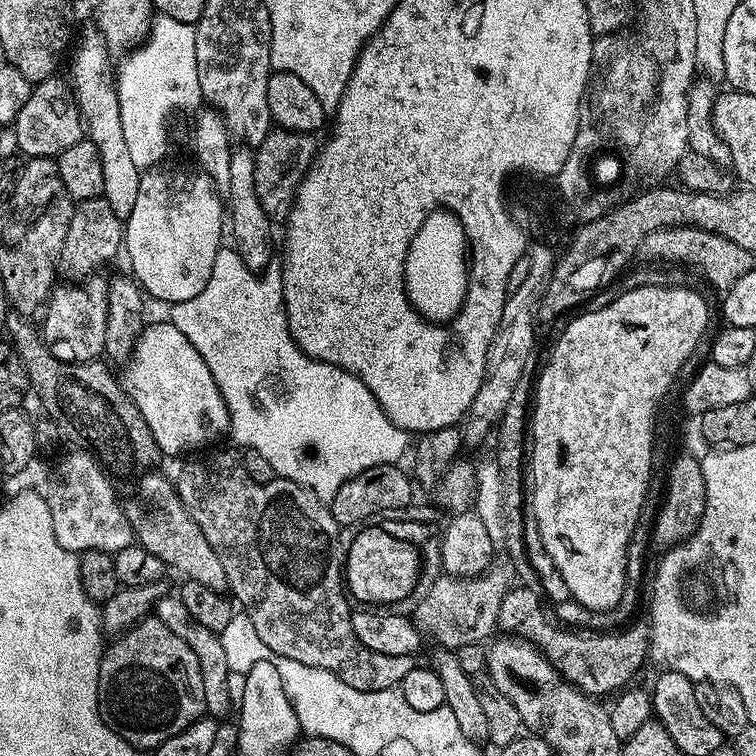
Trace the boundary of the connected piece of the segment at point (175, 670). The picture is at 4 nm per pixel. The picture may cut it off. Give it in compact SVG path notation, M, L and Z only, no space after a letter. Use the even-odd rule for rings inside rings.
M149 614L127 631L113 639L112 645L103 649L100 657L100 713L102 718L126 742L141 750L155 750L166 738L186 730L201 716L205 715L204 695L202 694L202 670L194 650L159 620Z

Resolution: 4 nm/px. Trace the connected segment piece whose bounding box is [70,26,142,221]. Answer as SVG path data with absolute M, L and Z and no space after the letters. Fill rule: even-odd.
M89 26L84 32L84 37L80 40L81 48L72 56L72 80L70 79L70 95L76 105L77 112L84 122L84 130L87 139L98 146L98 154L102 154L102 178L104 179L104 195L102 197L110 210L118 214L122 221L128 219L130 210L134 210L134 201L138 199L138 182L142 169L134 166L130 158L128 147L126 147L126 138L122 134L122 114L118 106L118 94L116 93L116 78L114 75L114 60L110 55L109 49L105 47L104 37L100 34L100 29L95 26Z

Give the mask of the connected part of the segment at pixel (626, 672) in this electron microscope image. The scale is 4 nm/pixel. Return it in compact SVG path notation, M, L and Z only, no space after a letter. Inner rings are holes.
M513 586L506 598L502 598L502 610L498 610L499 627L505 633L521 636L535 644L544 656L568 679L575 688L593 698L604 698L607 692L616 694L631 685L636 671L650 656L650 628L647 623L632 624L621 632L617 630L592 630L589 636L580 630L553 622L540 609L542 596L539 591Z

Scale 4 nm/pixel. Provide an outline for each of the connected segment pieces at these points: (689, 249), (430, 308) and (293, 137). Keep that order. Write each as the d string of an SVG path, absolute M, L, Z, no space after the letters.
M663 228L645 236L642 245L643 255L652 260L673 260L676 264L689 264L698 268L699 275L703 276L717 290L727 290L742 278L754 266L753 253L742 250L730 238L722 238L718 234L710 234L710 230L698 228Z
M437 210L427 216L412 239L404 267L408 300L432 323L445 323L455 316L468 289L468 240L455 215Z
M276 126L254 149L254 182L258 190L258 202L262 202L262 210L266 210L266 214L274 222L288 219L298 186L316 158L318 144L312 140L315 139L309 138L303 132L290 132L287 128Z

